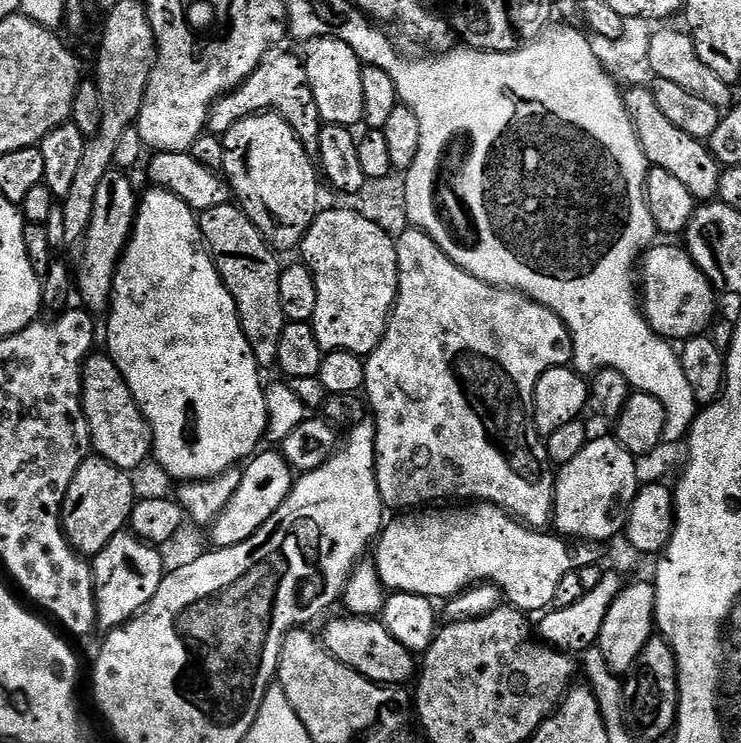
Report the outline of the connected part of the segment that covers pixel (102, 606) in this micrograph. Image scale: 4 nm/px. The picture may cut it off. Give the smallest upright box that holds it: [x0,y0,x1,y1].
[94,531,166,629]

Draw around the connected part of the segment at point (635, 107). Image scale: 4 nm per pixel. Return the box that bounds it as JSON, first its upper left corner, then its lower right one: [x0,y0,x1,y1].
[623,87,722,202]

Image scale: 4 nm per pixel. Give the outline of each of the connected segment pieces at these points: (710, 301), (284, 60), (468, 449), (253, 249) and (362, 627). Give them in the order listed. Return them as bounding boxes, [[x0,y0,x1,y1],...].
[[642,243,718,342],[208,52,322,149],[366,226,574,530],[199,203,286,369],[322,614,418,686]]

